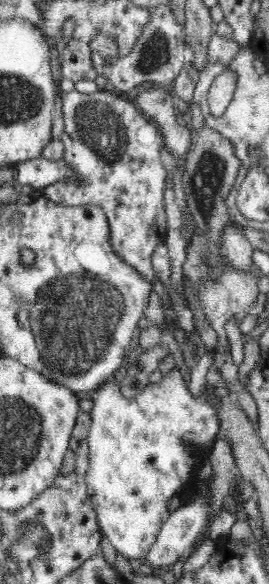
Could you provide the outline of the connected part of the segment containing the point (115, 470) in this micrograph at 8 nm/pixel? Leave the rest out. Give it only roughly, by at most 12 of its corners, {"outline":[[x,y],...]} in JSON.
{"outline":[[216,370],[93,394],[87,494],[135,564],[218,438]]}

